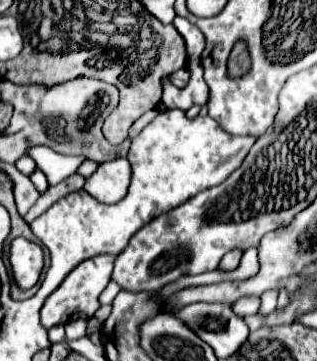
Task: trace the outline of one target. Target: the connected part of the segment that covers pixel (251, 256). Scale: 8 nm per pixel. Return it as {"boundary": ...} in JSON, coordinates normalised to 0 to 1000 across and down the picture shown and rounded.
{"boundary":[[[785,684],[785,690],[767,701],[760,734],[735,751],[735,767],[773,773],[773,767],[804,762],[811,745],[817,745],[817,729],[811,729],[811,690],[804,690],[804,684]]]}

